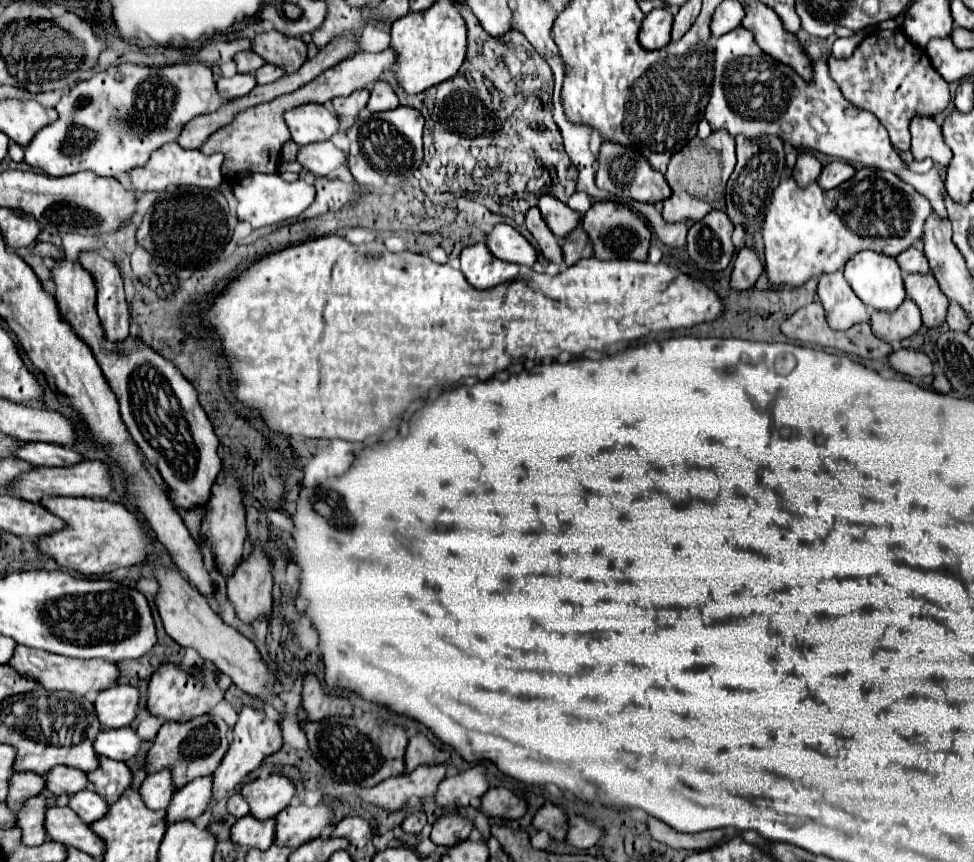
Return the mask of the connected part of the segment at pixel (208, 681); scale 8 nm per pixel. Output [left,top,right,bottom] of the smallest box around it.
[147,665,223,723]

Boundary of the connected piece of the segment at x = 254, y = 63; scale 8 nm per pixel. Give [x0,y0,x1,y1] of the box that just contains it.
[233,51,265,73]

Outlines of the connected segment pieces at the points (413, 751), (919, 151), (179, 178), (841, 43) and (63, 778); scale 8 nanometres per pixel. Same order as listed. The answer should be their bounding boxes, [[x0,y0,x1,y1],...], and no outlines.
[[405,733,449,773],[911,115,951,167],[131,143,223,191],[831,31,865,59],[45,767,91,795]]

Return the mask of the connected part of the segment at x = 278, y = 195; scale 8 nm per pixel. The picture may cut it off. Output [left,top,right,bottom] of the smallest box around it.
[233,173,315,229]

